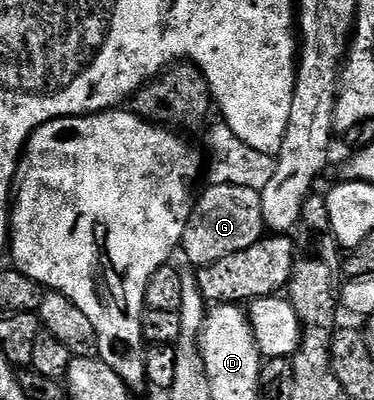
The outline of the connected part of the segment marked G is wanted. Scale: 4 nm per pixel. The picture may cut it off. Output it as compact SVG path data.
M232 184L209 186L208 192L191 208L192 216L187 216L182 236L182 248L188 259L197 268L207 267L214 261L222 261L230 253L245 251L260 242L266 224L260 212L260 197L249 188L235 187Z

